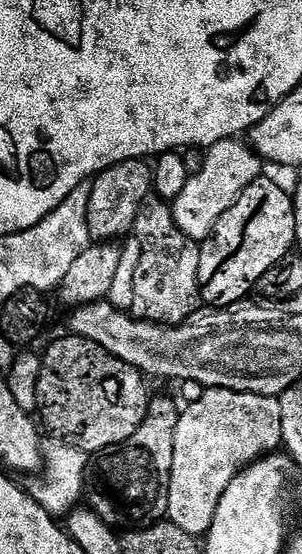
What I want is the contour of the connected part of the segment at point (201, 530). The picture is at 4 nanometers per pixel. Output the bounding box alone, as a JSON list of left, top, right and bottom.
[166,387,283,537]

